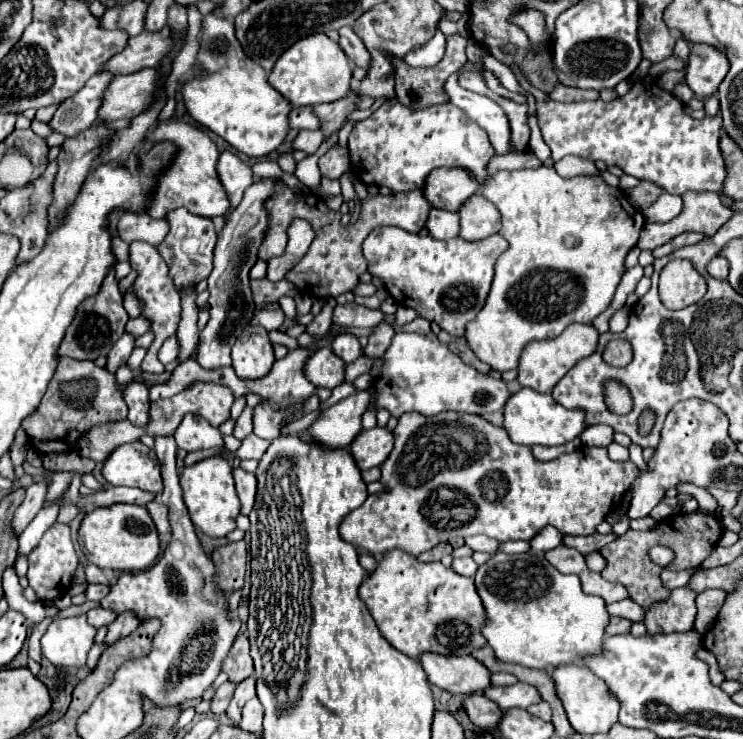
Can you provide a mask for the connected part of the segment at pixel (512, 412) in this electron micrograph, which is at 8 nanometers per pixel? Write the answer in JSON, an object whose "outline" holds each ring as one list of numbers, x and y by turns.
{"outline":[[522,388,520,392,512,394,508,404,504,406,504,428,510,434,512,442,516,442,516,444,558,446,558,444,566,444,566,442,574,440,588,426,586,426,582,408,564,408,550,394,540,394,532,388]]}

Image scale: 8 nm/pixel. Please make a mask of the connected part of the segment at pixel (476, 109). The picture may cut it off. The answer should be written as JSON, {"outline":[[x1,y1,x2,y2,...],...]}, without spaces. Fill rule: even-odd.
{"outline":[[458,72,453,73,444,84,444,92,448,94,450,102,454,102,454,106,464,110,470,120,474,120,480,128,486,130,486,134,498,154,512,152,512,146,508,144,510,132,508,132,508,118,506,118,504,110,488,96,462,88,458,84,457,74]]}

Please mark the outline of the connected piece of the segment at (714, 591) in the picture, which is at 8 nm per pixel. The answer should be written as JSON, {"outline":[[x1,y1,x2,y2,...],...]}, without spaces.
{"outline":[[708,588,696,596,696,606,698,606,698,614,694,622,696,632,708,632,708,628,714,624,720,612,720,606,724,604,724,596,726,592,718,588]]}

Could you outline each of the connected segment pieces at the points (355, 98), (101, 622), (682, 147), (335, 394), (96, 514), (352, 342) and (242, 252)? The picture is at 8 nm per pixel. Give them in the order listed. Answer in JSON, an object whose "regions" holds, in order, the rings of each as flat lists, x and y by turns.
{"regions":[[[352,88,344,98,336,100,336,102,328,102,328,104,316,104,312,106,314,114,320,120,320,130,326,134,326,140,340,130,340,126,346,122,348,114,352,114,358,108,360,102,360,94,356,94,356,90]],[[94,608,94,610,90,610,86,616,88,616,88,622,90,622,94,628,108,626,108,624,116,618,116,614,114,614,112,610,104,610,104,608]],[[670,56,664,62,652,64,646,78,636,80,632,92,612,102,538,102,538,124,544,142,552,150,552,160,558,162,568,154,602,160,608,166,618,166,634,178,652,180,668,194,682,196,686,190,720,192,726,168,720,152,720,114,714,118,694,120,682,110,682,102,652,84,652,80,667,71,684,70,684,62]],[[342,383,340,386,337,386,332,390,332,395,326,401,320,403,319,409,321,411,326,410,330,406,336,404,341,399,346,398,357,392,356,388,352,383]],[[112,504,108,508,96,508,88,512,80,526,80,540,86,548,88,562,98,568,108,570,146,570,160,556,158,530,146,510,146,506,136,504]],[[338,334,332,340,332,350,346,364,350,364,350,362,354,362,360,356,360,342,358,342,358,338,354,334]],[[262,178,256,180,246,192,240,202,240,206,228,214,228,220,224,228,218,232,218,242,214,248,214,270,208,278,208,290,210,290,210,320,200,332,198,342,198,356,196,362,202,368,216,370,222,366,230,366,230,348,240,336,240,332,246,328,250,318,254,316,254,304,252,304,252,290,250,290,250,268,258,260,258,248,262,244,266,226,268,226,268,214,264,210,264,200,272,196,274,192,274,180]]]}

